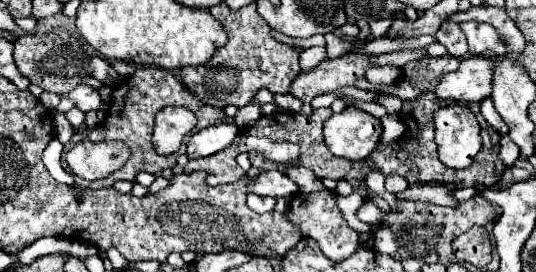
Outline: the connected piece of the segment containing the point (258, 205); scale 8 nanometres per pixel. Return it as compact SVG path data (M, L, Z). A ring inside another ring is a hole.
M247 195L247 205L249 205L249 209L255 211L255 213L267 213L267 211L273 211L275 199L273 199L273 197L255 197L255 195Z

